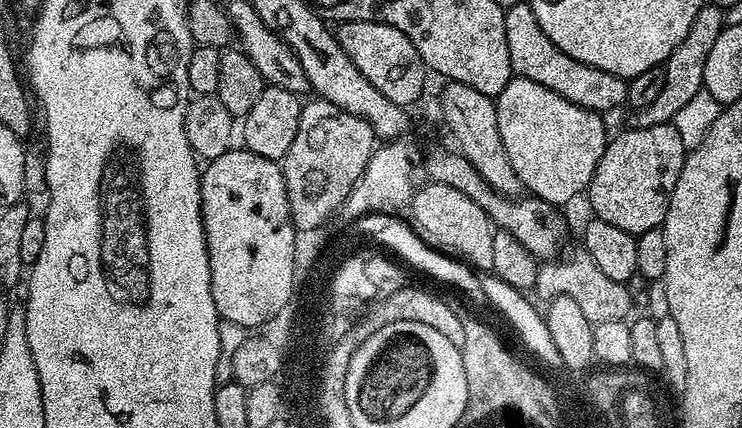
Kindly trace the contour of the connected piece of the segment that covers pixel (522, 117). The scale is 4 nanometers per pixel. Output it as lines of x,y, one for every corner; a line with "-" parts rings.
513,75
512,81
500,91
500,95
495,97
495,101
496,113
498,114
498,134
502,134
502,146
506,146
506,158
510,158
510,166
514,166
514,174
518,174
518,178
524,183
525,189
538,199
557,206
563,206
569,200
579,197
587,189
589,182
592,181
594,170
604,153
606,143
606,135
604,136
605,117
599,112
591,112
582,106
574,106
574,102
566,102
566,98
554,94
554,90
546,90
546,86
538,86
538,82
530,82
530,78
522,78
517,75

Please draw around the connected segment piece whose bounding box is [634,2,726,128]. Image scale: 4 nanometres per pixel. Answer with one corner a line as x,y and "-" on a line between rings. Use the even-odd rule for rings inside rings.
706,2
701,6
698,14
694,14
694,26
690,26
686,38
682,38
682,42
678,42
678,46
674,46
674,50
663,65
665,85
662,86
658,98
635,113
635,127
645,128
646,126
671,124
674,114
678,114
678,110
682,110
682,106
686,106
686,102
690,102
690,98
694,98
694,94
701,92
704,86
706,58
710,58
710,49
714,47
714,42
718,42
718,34
725,27
725,13
716,3

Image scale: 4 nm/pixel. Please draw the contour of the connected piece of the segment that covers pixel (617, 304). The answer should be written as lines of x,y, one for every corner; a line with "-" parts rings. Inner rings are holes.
577,250
569,254
565,260
553,258
540,264
538,270
538,282
536,283
535,295
540,295
544,302
552,300
555,296
565,296
574,298
578,306
582,309
582,314
594,326
602,322
618,322
628,320
628,311
634,306
634,299
630,296
626,284
614,282
614,278
609,278
594,266
590,254
583,250

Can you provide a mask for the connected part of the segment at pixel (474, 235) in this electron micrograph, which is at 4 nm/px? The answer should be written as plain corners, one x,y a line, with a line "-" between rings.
424,182
421,188
419,185
413,191
411,208
410,225
422,242
442,255
463,261
477,273
491,273
494,266
492,244
498,229
474,198
466,198
466,194
454,190
454,186

